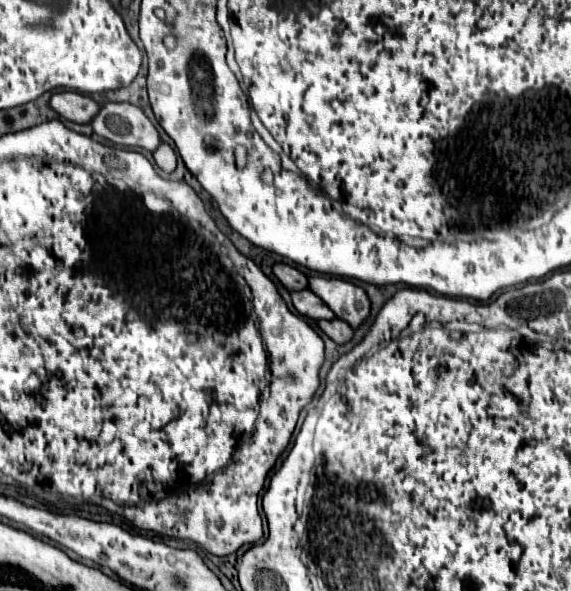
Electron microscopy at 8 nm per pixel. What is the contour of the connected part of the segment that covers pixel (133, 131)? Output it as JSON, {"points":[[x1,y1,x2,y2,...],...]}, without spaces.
{"points":[[108,102,90,122,94,132,118,146,138,146,154,152,160,136,142,108,128,102]]}

